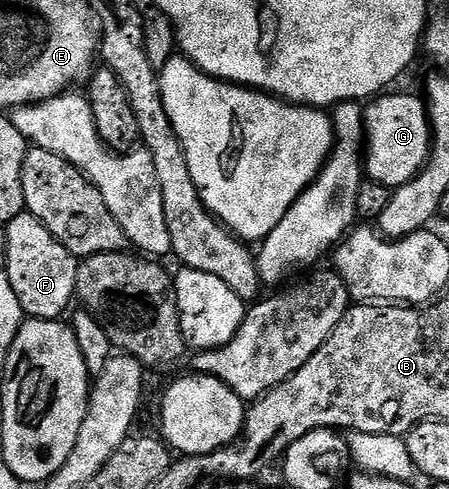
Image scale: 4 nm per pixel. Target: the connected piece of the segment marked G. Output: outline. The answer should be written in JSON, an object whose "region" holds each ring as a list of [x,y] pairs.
{"region":[[[385,92],[374,97],[363,112],[365,140],[363,170],[368,181],[396,188],[407,184],[429,161],[431,131],[427,106],[413,94]]]}

